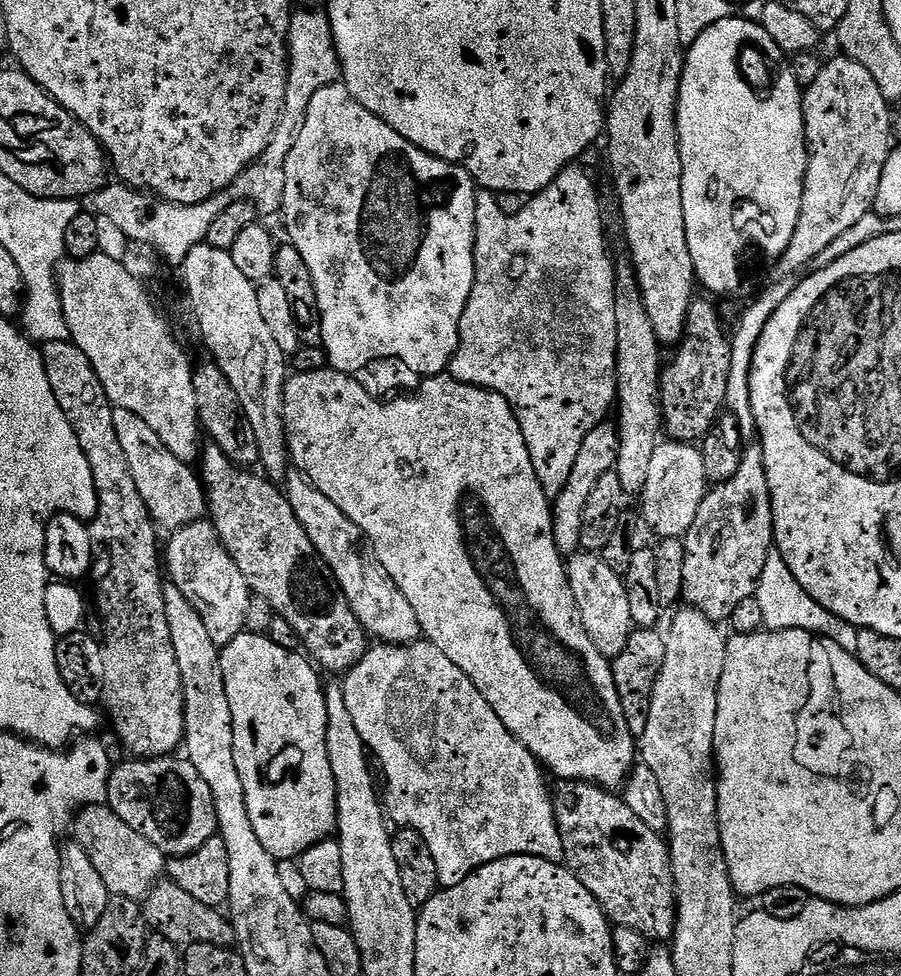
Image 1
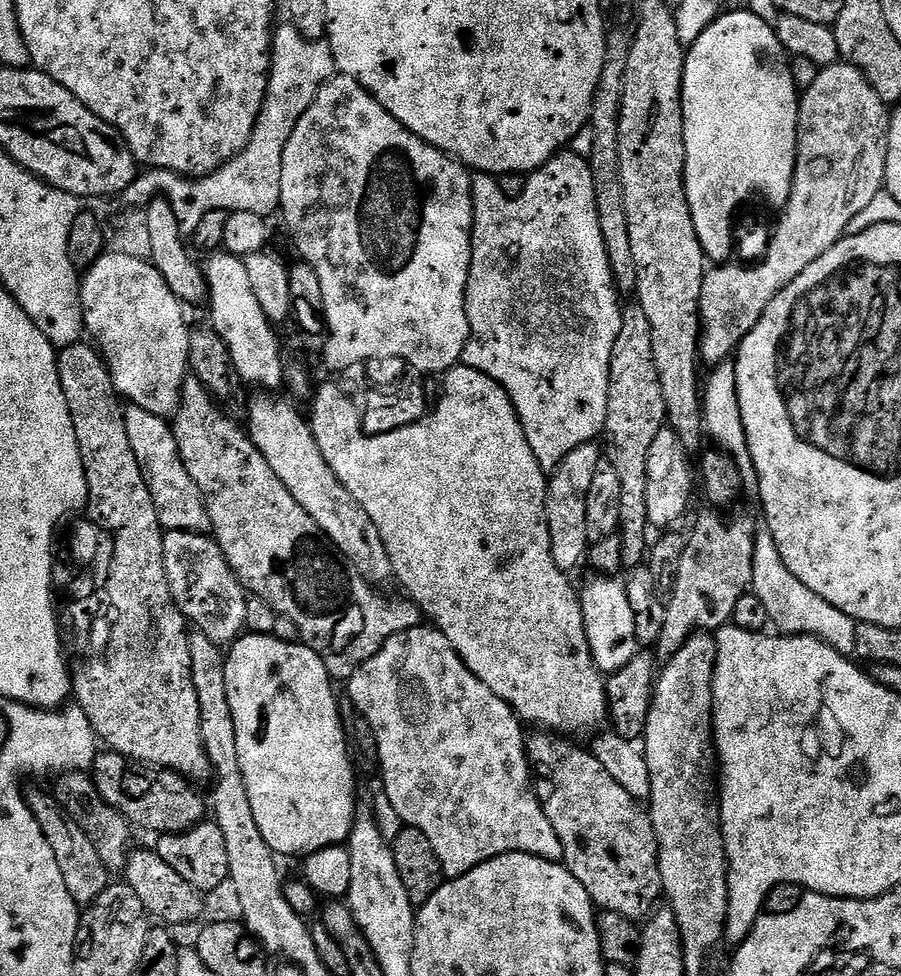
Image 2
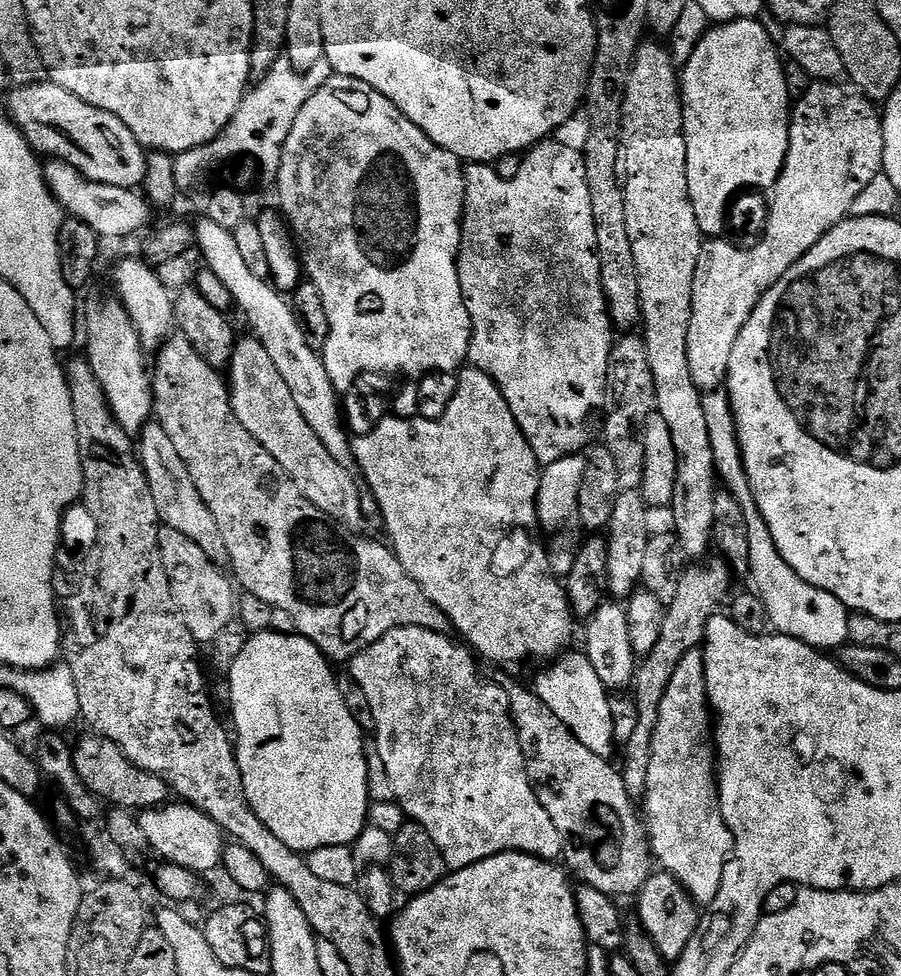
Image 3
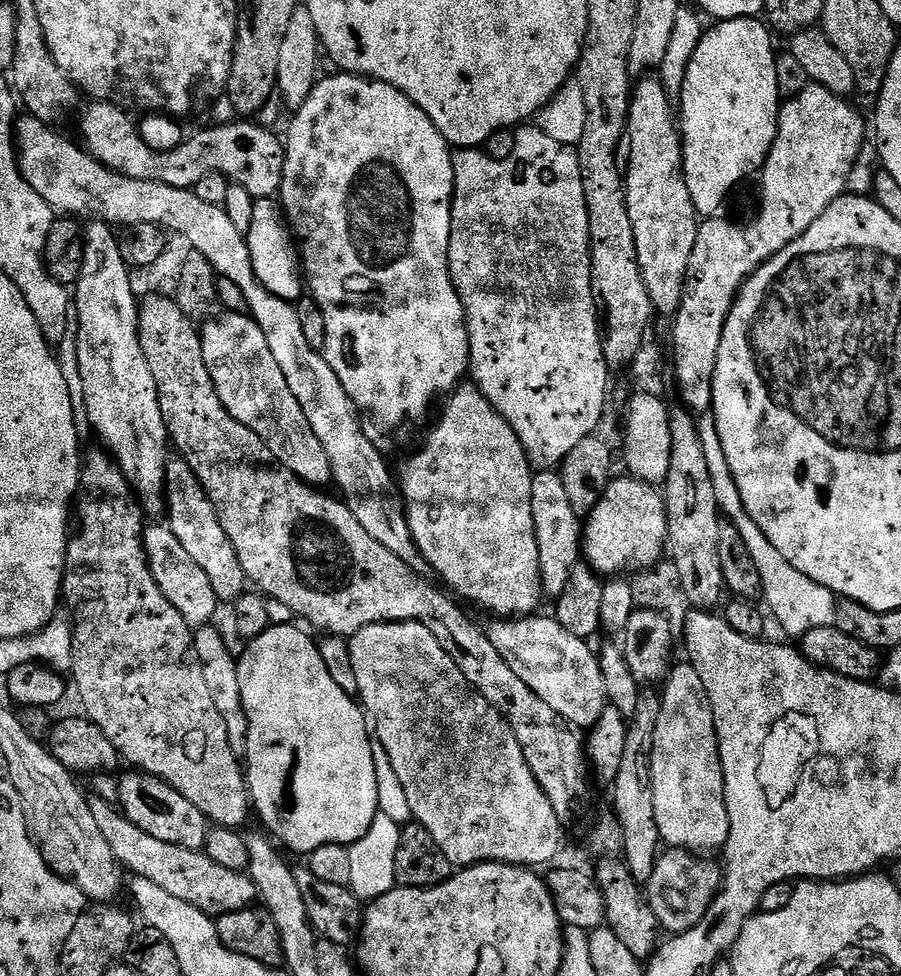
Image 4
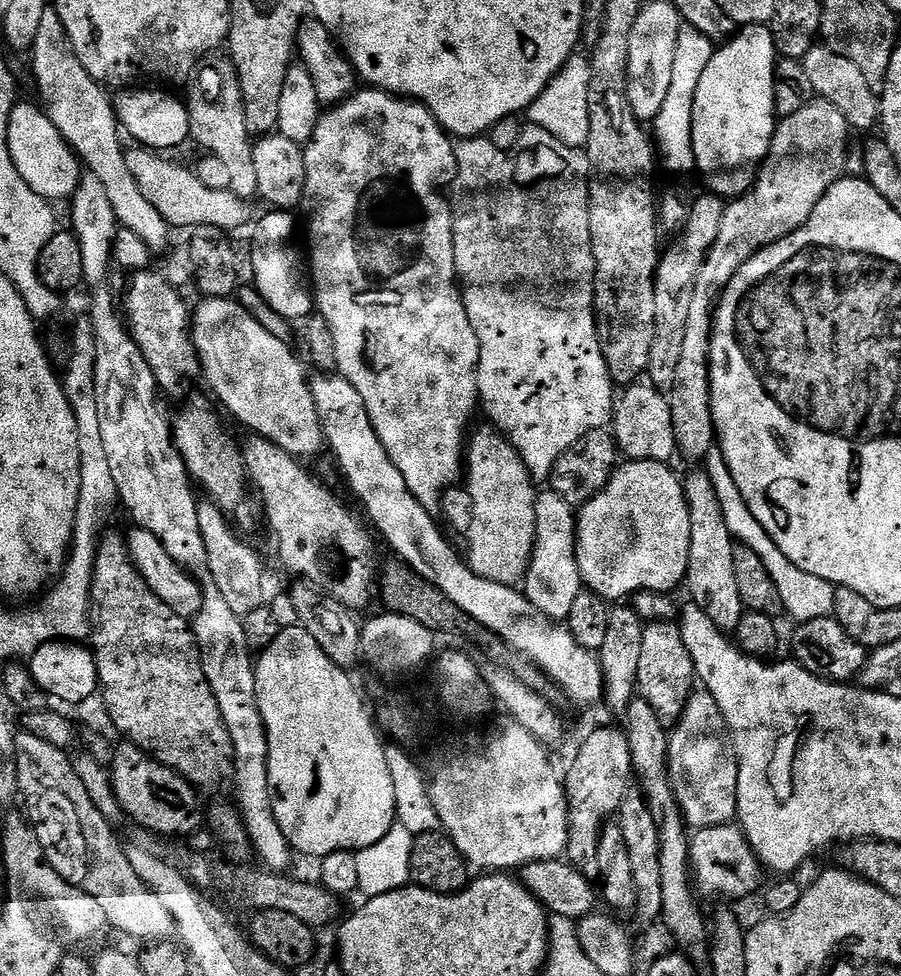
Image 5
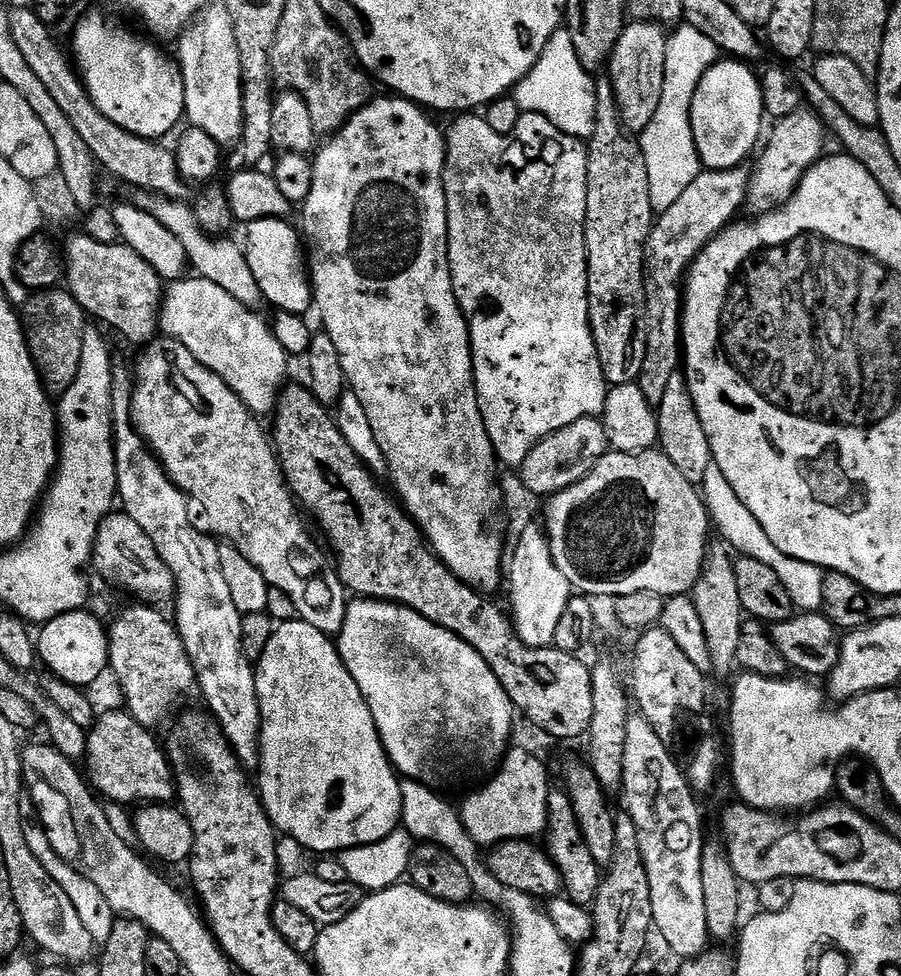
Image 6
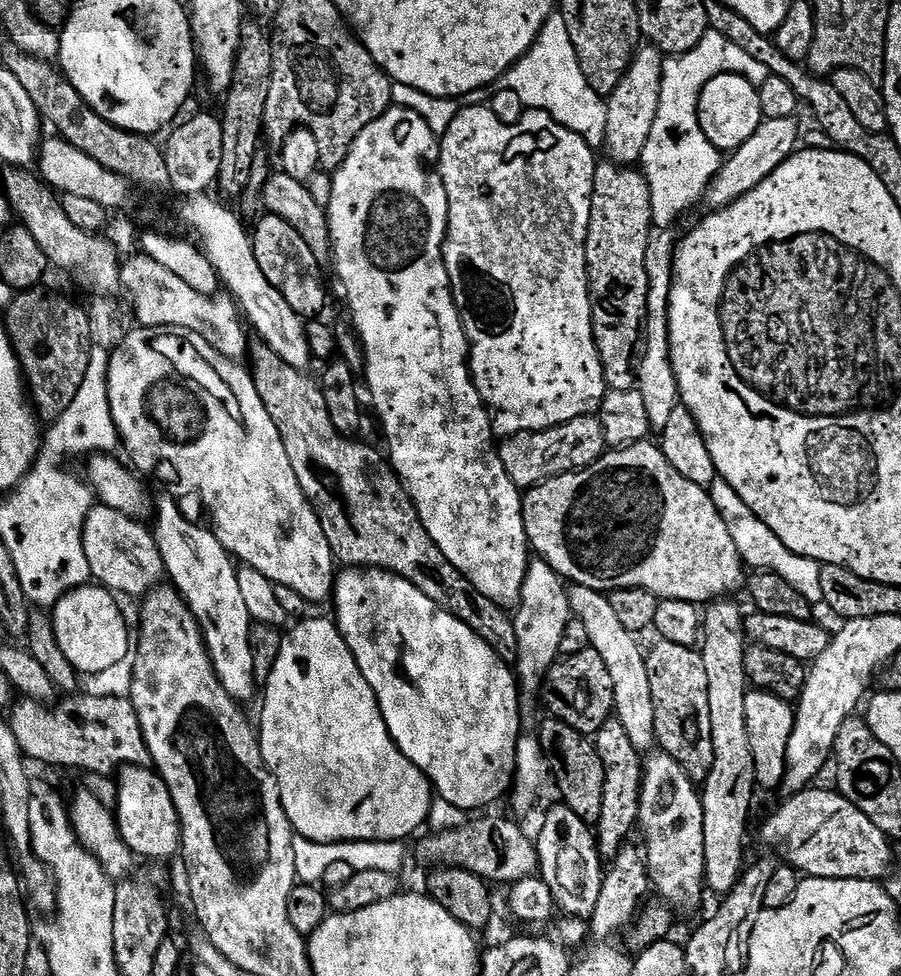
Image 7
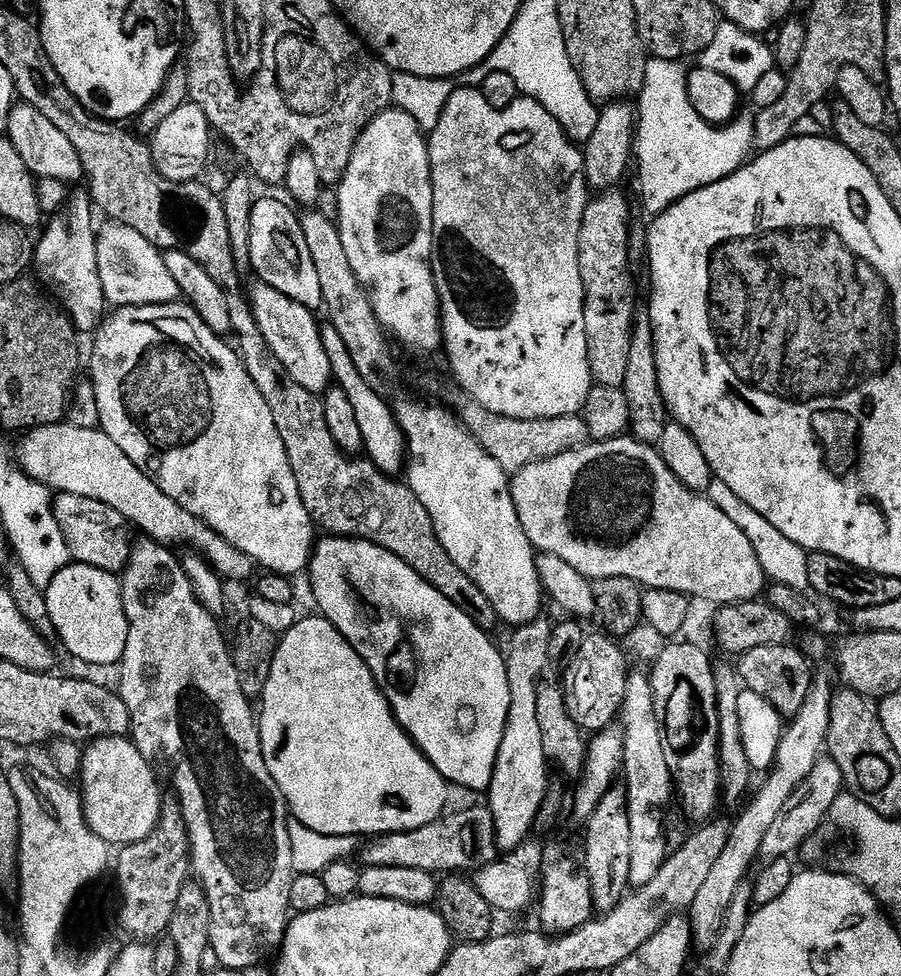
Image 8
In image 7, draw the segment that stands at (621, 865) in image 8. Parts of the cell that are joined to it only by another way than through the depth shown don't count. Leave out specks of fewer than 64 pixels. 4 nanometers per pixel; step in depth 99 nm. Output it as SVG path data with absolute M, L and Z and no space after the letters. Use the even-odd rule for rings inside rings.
M615 718L608 719L595 732L594 747L604 771L598 836L601 841L620 840L619 842L624 842L629 839L627 836L631 834L632 828L634 832L638 824L642 758L630 742L622 722Z

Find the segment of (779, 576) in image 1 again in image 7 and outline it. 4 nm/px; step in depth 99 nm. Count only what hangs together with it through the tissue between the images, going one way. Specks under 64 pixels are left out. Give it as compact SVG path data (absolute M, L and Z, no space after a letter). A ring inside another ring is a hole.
M719 478L714 479L710 491L714 506L720 512L734 538L734 546L738 550L741 561L745 565L753 564L752 568L756 570L775 572L784 578L798 594L802 594L802 597L806 598L812 606L823 605L824 595L822 594L822 574L820 573L822 566L819 562L794 554L789 548L782 546L782 542L770 530L770 526L766 526L766 522L762 522L754 515L750 506L746 506L746 502L742 502L742 498L738 498L736 491L726 481Z

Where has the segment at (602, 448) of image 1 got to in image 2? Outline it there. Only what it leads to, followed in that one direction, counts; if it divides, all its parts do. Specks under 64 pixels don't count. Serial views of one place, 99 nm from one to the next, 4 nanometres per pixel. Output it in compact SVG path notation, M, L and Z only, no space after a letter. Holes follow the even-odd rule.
M595 443L578 446L578 450L570 450L566 458L551 473L546 498L546 522L550 530L550 546L554 554L554 562L565 574L581 563L585 563L590 547L586 538L586 494L590 494L590 481L594 479L594 470L602 463L602 452Z

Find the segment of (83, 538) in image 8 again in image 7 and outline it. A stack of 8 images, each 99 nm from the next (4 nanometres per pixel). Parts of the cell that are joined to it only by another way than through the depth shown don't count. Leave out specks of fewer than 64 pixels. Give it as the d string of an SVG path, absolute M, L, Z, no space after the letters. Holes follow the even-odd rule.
M97 503L89 510L84 523L84 549L86 562L90 562L92 580L121 597L143 598L166 576L155 535L149 529L147 532L140 522L139 519Z

